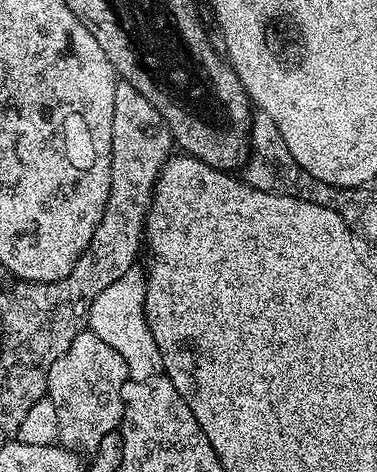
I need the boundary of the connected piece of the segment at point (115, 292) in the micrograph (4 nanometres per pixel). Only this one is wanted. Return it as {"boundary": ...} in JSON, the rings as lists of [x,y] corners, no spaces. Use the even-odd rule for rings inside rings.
{"boundary":[[[134,266],[118,282],[110,282],[98,298],[94,298],[94,306],[88,315],[87,327],[106,346],[111,346],[113,350],[118,350],[122,354],[122,362],[126,362],[126,370],[130,380],[149,380],[161,375],[162,365],[158,346],[154,342],[154,334],[150,334],[150,326],[146,322],[144,313],[144,281],[146,279],[143,271],[139,272],[139,267]]]}

